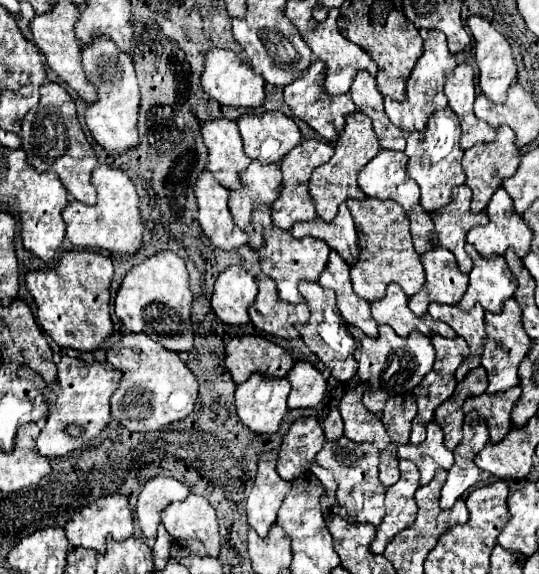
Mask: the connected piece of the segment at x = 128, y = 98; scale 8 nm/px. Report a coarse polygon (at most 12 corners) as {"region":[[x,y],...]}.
{"region":[[108,36],[82,46],[98,100],[92,138],[122,154],[138,144],[138,80]]}

